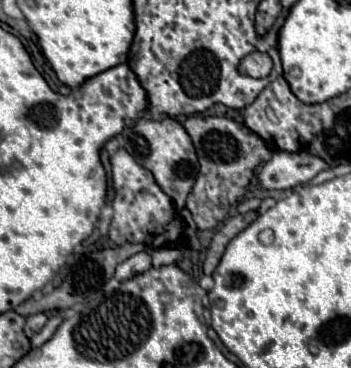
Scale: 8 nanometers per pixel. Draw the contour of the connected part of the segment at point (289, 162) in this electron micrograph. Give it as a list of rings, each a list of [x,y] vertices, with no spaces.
[[[275,150],[271,160],[261,166],[257,174],[257,184],[261,190],[287,190],[297,184],[311,182],[319,172],[329,168],[331,166],[323,158],[313,156],[307,150]]]

